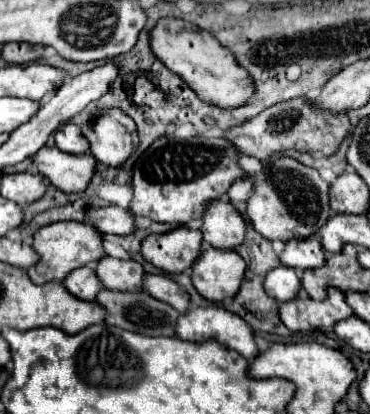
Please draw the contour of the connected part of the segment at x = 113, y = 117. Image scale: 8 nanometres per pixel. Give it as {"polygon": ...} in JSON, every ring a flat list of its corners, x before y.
{"polygon":[[117,108,97,116,89,128,83,128,83,134,91,144,91,154,113,168,123,166,139,146,135,122]]}

